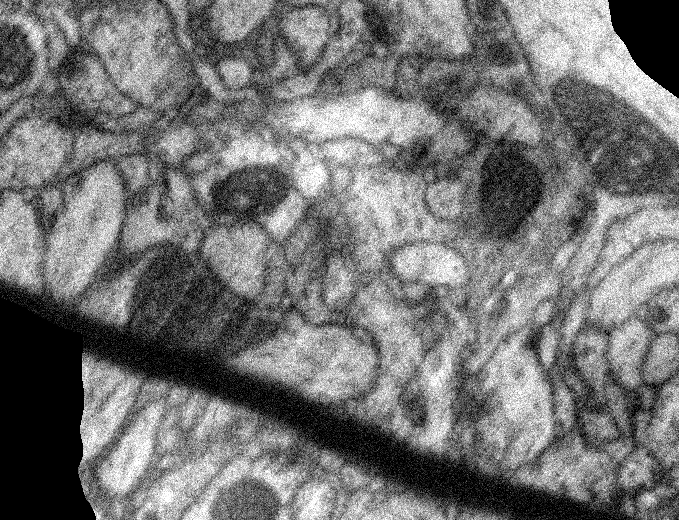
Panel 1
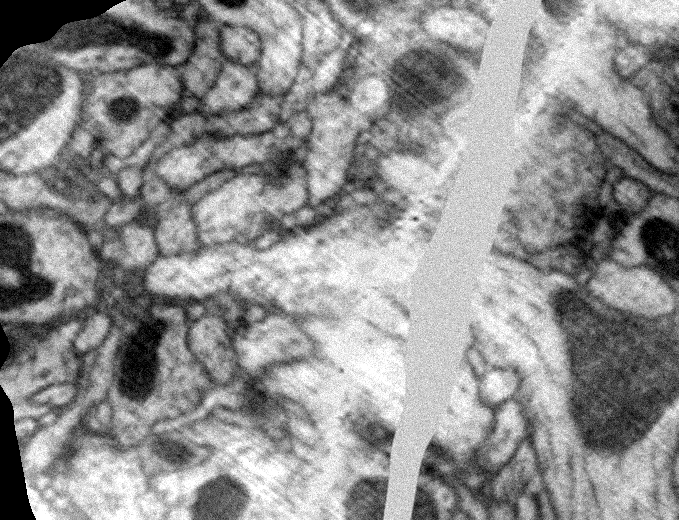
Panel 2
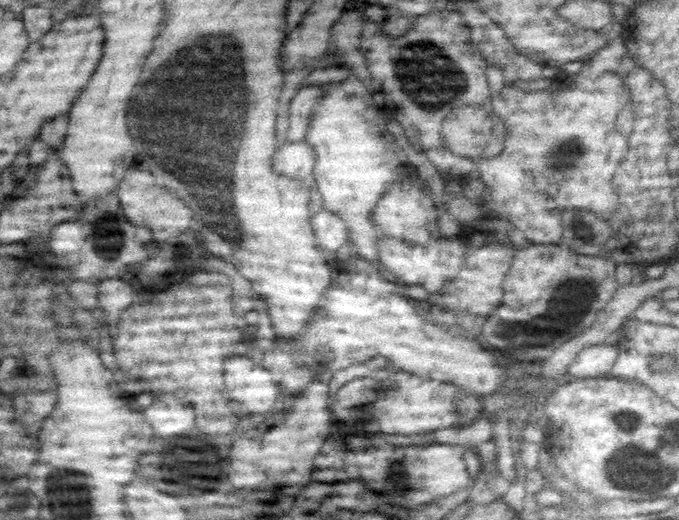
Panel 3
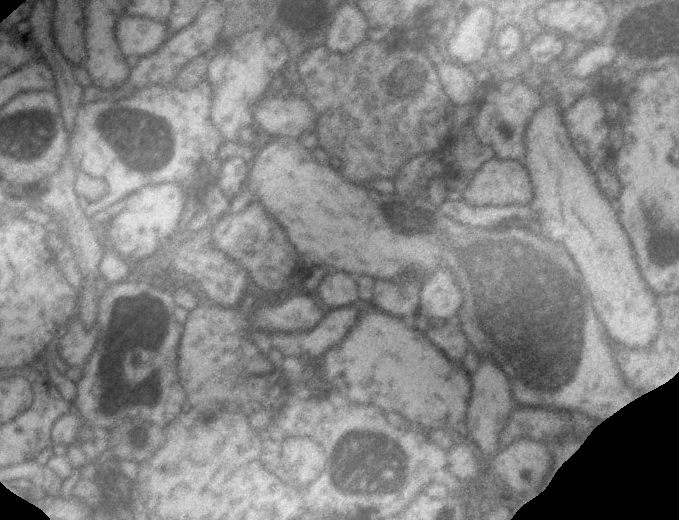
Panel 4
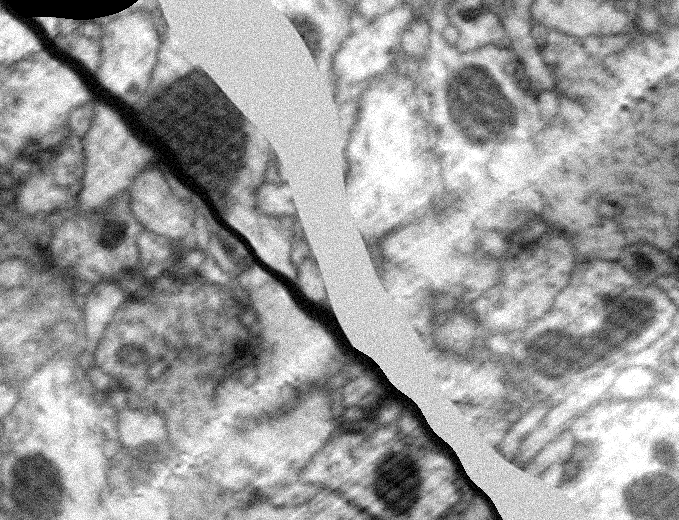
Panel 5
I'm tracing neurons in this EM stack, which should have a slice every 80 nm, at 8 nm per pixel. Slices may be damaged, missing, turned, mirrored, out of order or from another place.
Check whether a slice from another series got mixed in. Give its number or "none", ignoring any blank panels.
none

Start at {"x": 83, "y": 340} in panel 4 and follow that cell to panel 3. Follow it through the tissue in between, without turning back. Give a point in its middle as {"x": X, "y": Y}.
{"x": 596, "y": 361}

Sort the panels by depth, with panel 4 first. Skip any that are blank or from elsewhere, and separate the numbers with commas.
4, 5, 3, 2, 1

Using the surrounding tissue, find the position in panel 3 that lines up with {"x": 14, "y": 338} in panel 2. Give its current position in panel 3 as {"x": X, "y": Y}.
{"x": 677, "y": 384}

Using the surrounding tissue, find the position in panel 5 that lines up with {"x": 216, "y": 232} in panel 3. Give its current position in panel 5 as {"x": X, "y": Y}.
{"x": 223, "y": 238}

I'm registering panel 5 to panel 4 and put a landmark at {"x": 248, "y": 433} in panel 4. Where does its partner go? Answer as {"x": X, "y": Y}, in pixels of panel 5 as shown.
{"x": 556, "y": 199}

